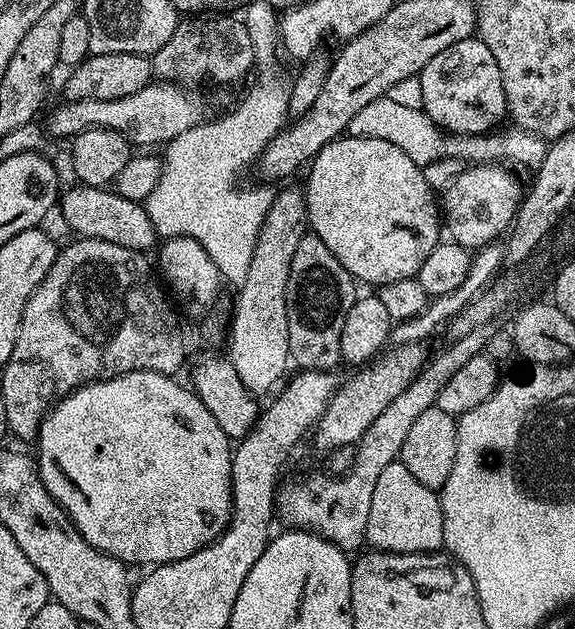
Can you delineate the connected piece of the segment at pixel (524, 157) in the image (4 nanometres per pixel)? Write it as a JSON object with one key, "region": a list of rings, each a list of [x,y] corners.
{"region":[[[388,96],[378,97],[366,106],[366,113],[374,117],[382,117],[378,121],[378,139],[398,146],[414,163],[425,166],[434,161],[453,158],[466,165],[486,165],[510,163],[528,167],[537,166],[546,153],[545,140],[531,132],[526,132],[515,125],[506,125],[483,134],[457,134],[451,135],[440,129],[434,120],[425,113],[424,109],[411,109],[392,101]]]}

